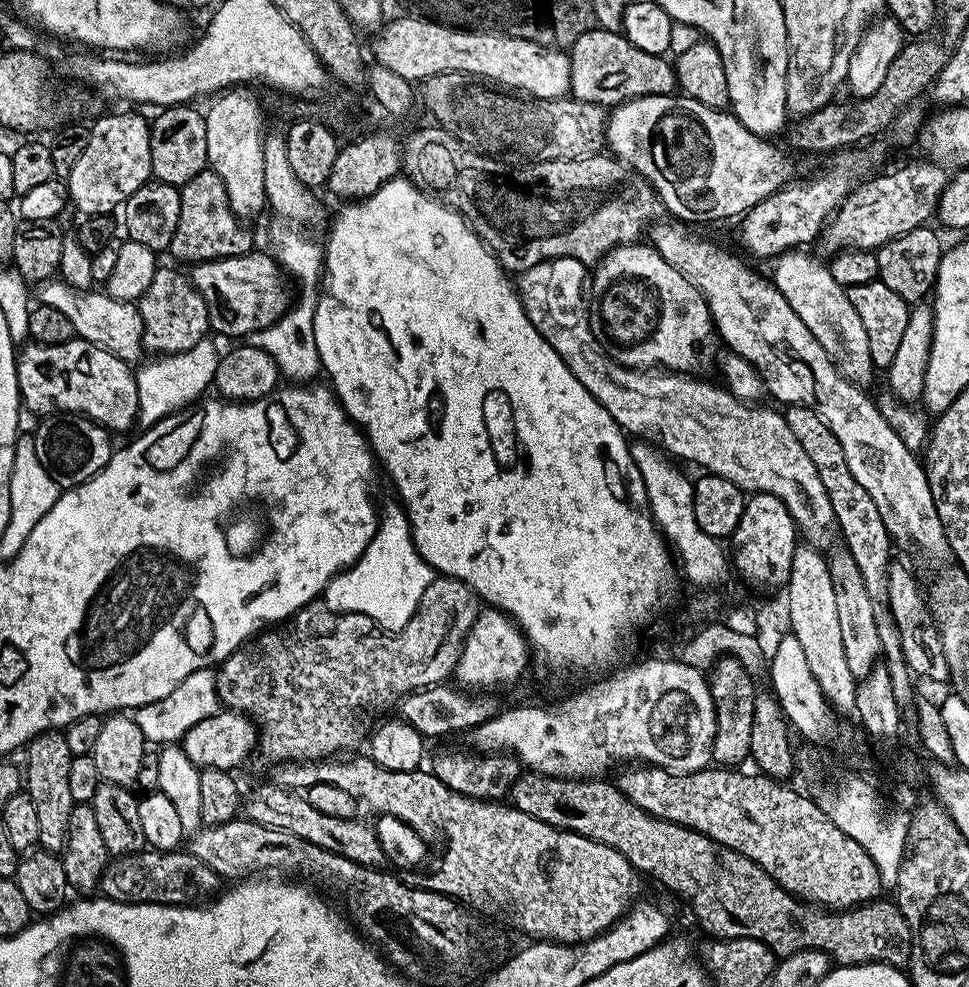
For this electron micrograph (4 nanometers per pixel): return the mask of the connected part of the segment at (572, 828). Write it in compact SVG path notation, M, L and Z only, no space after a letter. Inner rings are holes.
M525 771L512 785L510 793L512 807L522 810L522 814L530 814L530 818L538 818L555 828L563 828L565 832L576 832L591 840L600 840L606 846L618 850L626 857L633 868L641 874L653 876L665 884L676 896L684 900L692 900L692 912L696 920L712 938L737 940L738 938L754 938L783 958L798 950L822 950L837 965L850 964L890 964L894 968L907 969L912 958L912 928L902 918L900 908L891 899L877 898L867 904L859 904L857 908L847 910L821 910L817 905L807 903L791 892L781 888L762 866L758 866L750 858L746 858L733 848L722 846L709 836L695 832L692 828L683 828L662 818L654 818L630 802L626 794L615 783L607 784L604 778L569 778L567 776L544 776L541 772Z

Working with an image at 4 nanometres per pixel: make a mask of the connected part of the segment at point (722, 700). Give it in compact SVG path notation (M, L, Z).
M722 656L715 661L712 676L707 677L708 689L716 711L716 733L712 743L712 760L720 766L740 766L749 759L750 734L754 726L754 698L758 691L757 681L732 656Z

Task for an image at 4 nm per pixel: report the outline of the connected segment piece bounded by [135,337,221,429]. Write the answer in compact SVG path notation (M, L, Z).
M204 337L186 352L171 353L168 357L158 358L136 373L138 386L139 414L137 425L141 429L152 428L162 417L171 416L175 411L191 405L207 392L216 379L220 350L209 337Z

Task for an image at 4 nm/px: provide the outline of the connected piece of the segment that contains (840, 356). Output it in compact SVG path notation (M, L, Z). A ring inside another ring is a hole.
M808 250L781 252L775 257L776 264L770 271L770 279L776 288L790 302L790 310L806 322L806 330L818 338L818 346L826 350L826 354L836 368L857 386L868 386L874 375L870 358L870 338L866 338L866 326L862 326L862 318L858 318L858 310L850 303L848 289L834 282L834 274L830 274L825 261L815 260Z

